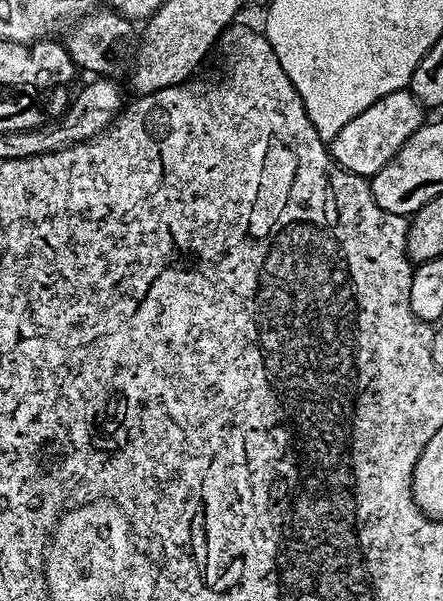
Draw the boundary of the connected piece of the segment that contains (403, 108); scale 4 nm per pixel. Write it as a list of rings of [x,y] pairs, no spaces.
[[[408,88],[383,95],[367,111],[359,111],[355,119],[347,123],[335,139],[329,143],[330,153],[337,163],[347,171],[366,179],[372,178],[396,155],[403,143],[421,126],[426,124],[426,106],[418,101]]]

